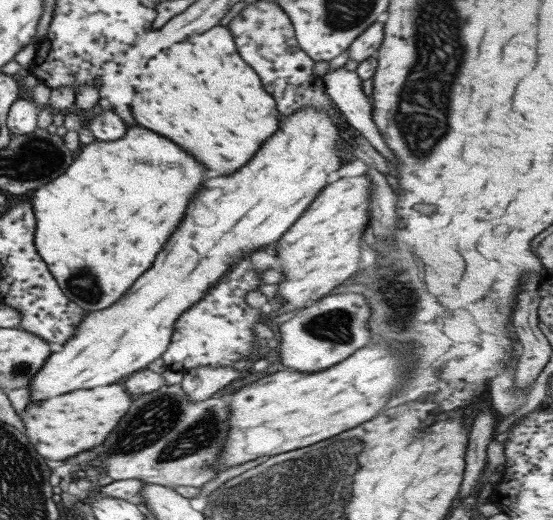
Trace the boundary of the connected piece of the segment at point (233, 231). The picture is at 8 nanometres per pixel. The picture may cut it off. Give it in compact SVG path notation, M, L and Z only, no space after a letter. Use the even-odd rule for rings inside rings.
M303 107L289 113L286 118L279 119L275 134L271 134L259 146L249 164L227 176L205 180L203 188L199 188L195 194L195 200L191 200L187 206L187 216L181 220L181 226L171 234L171 240L167 240L163 252L155 256L153 266L139 280L135 280L135 284L131 284L131 288L125 292L127 298L121 296L107 308L86 313L69 340L52 349L39 372L26 386L29 400L47 400L71 390L89 390L115 384L119 378L146 369L149 362L160 358L169 345L175 319L195 304L207 288L211 288L211 282L215 282L229 268L229 264L259 247L279 240L313 202L327 184L327 174L342 166L342 153L339 151L341 146L337 144L339 128L331 115L319 107Z

